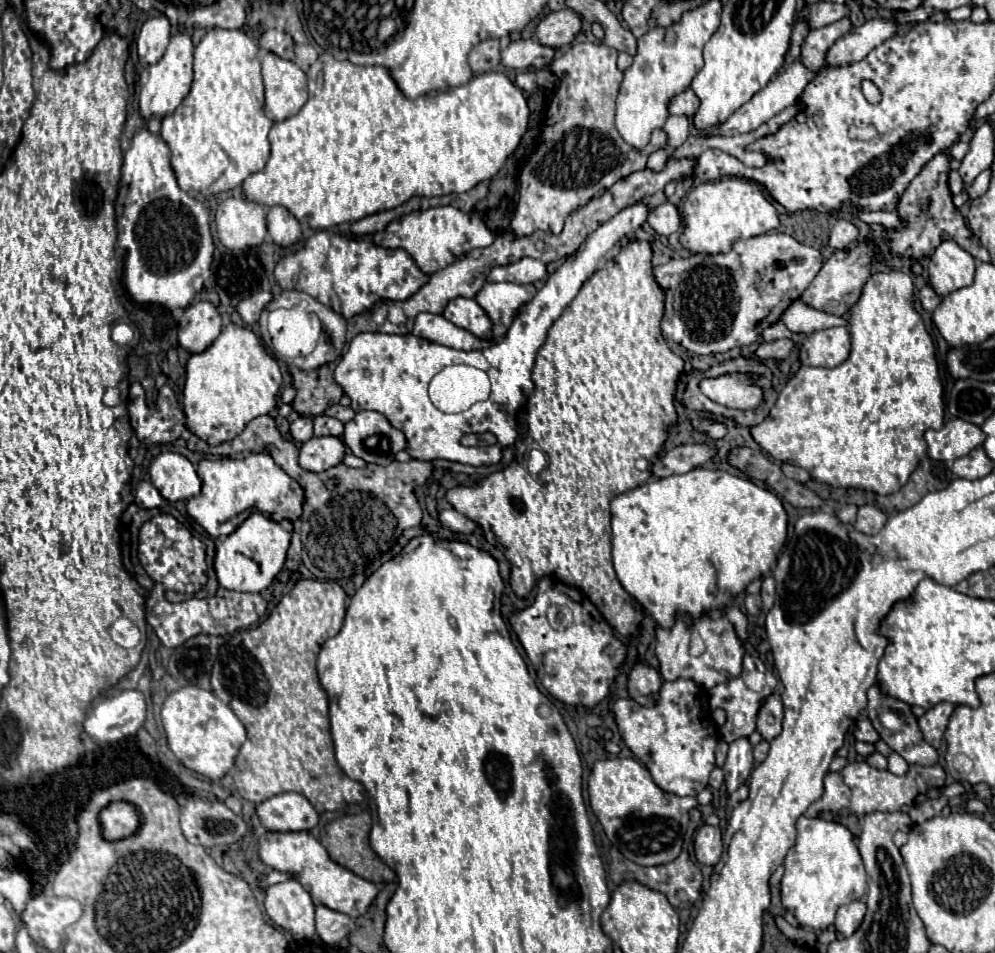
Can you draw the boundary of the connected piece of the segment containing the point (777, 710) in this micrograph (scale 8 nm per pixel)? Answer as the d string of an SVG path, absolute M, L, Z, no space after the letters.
M774 691L760 705L758 719L756 719L756 731L766 741L772 741L782 731L782 715L784 715L784 707L780 703L778 691Z

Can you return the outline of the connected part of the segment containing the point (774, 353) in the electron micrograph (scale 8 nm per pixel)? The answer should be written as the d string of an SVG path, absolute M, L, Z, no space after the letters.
M778 339L774 343L762 343L756 351L758 359L786 359L786 345L788 345L788 355L794 349L794 341L792 339Z

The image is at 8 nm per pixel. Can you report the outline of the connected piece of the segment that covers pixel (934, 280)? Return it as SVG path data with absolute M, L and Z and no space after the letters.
M944 241L930 257L928 283L936 291L936 295L944 297L956 289L972 285L974 271L976 271L974 257L966 253L962 247L958 247L954 241Z

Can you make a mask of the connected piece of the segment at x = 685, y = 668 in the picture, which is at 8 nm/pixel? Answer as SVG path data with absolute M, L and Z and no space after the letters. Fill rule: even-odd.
M680 615L676 619L676 625L672 629L658 629L656 631L656 655L660 659L660 675L664 681L676 681L676 679L692 679L696 685L704 689L712 689L718 683L726 683L742 673L742 657L744 647L740 639L736 637L736 631L732 623L726 617L710 617L702 615L700 619L690 619L688 615ZM690 631L698 631L700 637L706 643L706 651L700 657L692 657L688 653L690 643Z

